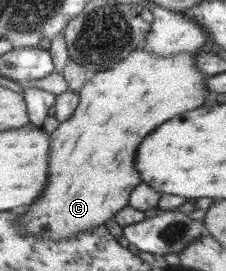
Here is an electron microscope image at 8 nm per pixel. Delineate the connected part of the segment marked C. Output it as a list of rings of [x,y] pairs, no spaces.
[[[146,36],[140,47],[134,49],[123,61],[97,72],[84,81],[79,92],[79,103],[68,120],[59,123],[50,134],[50,184],[42,192],[44,196],[30,206],[24,218],[21,217],[21,231],[34,235],[44,235],[54,240],[66,239],[72,235],[88,231],[96,226],[105,225],[114,214],[129,205],[129,197],[134,188],[142,182],[138,169],[134,165],[136,150],[146,136],[156,130],[166,120],[202,106],[210,91],[206,89],[206,76],[194,61],[194,53],[182,52],[168,57],[158,57],[152,51],[144,49]]]

